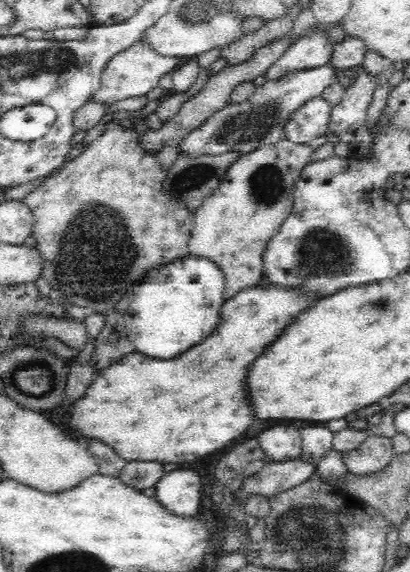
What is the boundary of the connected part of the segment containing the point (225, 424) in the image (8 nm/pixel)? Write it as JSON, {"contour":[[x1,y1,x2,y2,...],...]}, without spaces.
{"contour":[[270,283,266,286,254,286,250,288,244,288,236,296,232,296,220,307,219,319,217,324,211,333,206,336,203,341,199,341,197,345,192,348,186,349,186,352,182,352,177,357,171,357,170,360,160,360,154,357,146,356,142,353,130,353,123,356,120,360,115,361,114,364,107,365,91,380,91,384,87,386,86,393,82,397,78,398,78,402,70,408,66,408,66,424,80,436,86,436,86,438,92,438,94,440,100,440,104,444,108,444,108,447,112,448,118,456,126,462,130,461,158,461,161,463,166,462,192,462,192,460,198,460,206,454,212,454,216,450,220,450,222,446,230,444,232,440,238,438,240,434,244,434,248,430,248,426,252,424,254,416,250,416,250,404,246,404,246,394,244,394,244,388,242,388,242,376,246,376,246,364,250,364,250,360,254,360,254,356,258,356,274,341,279,333,289,325,291,321,298,316,299,312,303,309,313,305,317,299,311,298,310,295,306,294,291,294,291,291,283,290,277,284]]}

